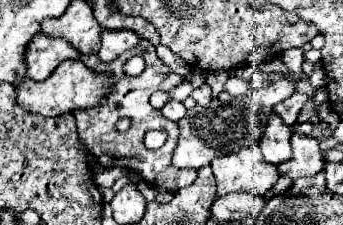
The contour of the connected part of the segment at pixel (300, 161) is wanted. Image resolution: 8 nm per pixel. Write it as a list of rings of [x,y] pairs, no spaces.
[[[294,132],[290,138],[292,158],[278,164],[280,176],[298,180],[302,176],[316,176],[324,170],[324,158],[320,154],[320,142],[314,136],[304,136]]]

